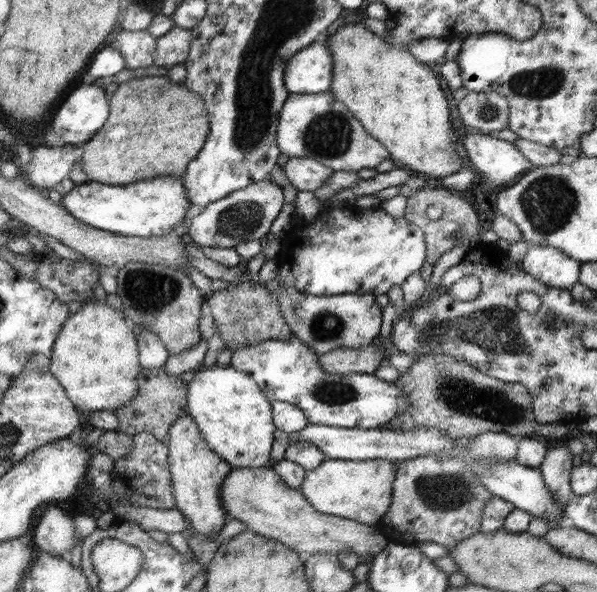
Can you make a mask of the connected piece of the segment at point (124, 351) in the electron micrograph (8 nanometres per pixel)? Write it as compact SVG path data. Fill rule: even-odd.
M96 298L82 303L81 308L64 324L52 348L52 358L48 369L72 397L73 404L83 411L110 410L129 404L137 390L137 377L142 367L139 364L138 340L132 326L124 318L124 314Z

